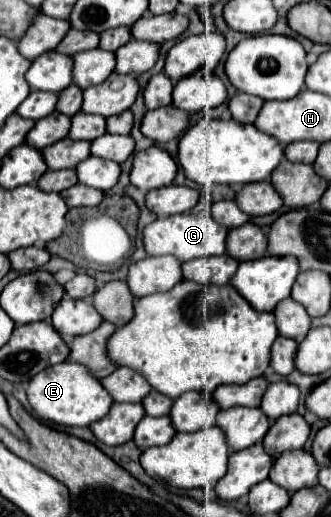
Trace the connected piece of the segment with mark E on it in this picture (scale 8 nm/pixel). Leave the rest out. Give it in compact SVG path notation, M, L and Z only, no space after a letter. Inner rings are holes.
M69 360L37 374L29 382L27 398L41 418L61 426L89 426L101 420L113 406L113 396L103 388L101 380L95 378L87 366Z

